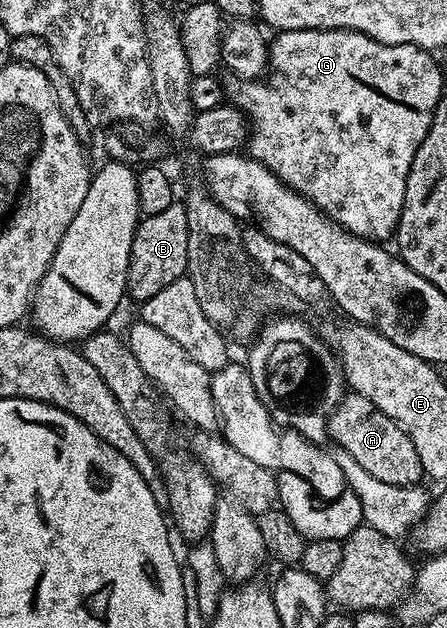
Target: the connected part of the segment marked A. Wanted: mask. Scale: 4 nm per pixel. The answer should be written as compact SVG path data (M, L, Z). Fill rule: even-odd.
M346 393L341 404L327 416L327 435L338 443L344 454L355 457L371 477L379 481L387 481L387 485L403 485L411 487L422 482L423 472L419 453L415 453L415 445L411 445L411 437L403 433L403 429L387 413L375 409L367 397L356 393Z

